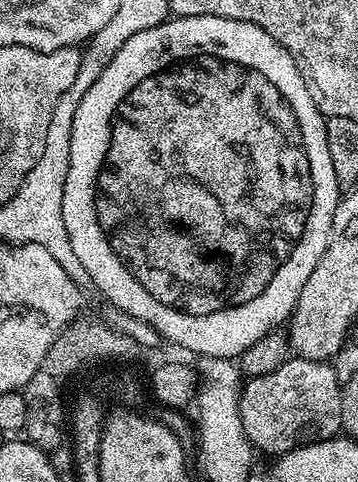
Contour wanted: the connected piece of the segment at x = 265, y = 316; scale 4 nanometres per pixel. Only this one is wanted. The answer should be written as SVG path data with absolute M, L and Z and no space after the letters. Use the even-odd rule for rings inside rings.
M173 16L164 22L159 22L148 28L144 32L136 32L131 38L122 39L121 46L115 49L110 55L110 62L100 72L100 76L84 92L84 100L80 100L80 108L76 108L76 116L72 120L72 148L70 149L70 167L68 168L68 180L64 180L64 200L62 201L62 215L64 216L64 228L68 232L68 240L72 240L72 252L76 252L76 260L84 264L84 269L88 276L92 276L92 287L95 291L99 290L116 309L122 310L123 315L135 318L153 328L163 339L175 342L178 346L183 346L186 350L191 350L195 356L203 358L226 358L237 359L260 336L264 336L270 330L279 329L289 319L296 308L296 300L308 284L308 276L312 276L312 268L324 256L324 248L328 248L328 240L332 232L332 216L334 208L340 201L340 187L334 178L332 168L332 156L328 152L326 143L326 118L316 108L312 96L308 96L308 88L304 84L304 76L300 76L300 68L292 60L292 56L286 51L279 42L264 28L260 28L251 22L236 20L235 18L225 18L224 16L184 16L175 18Z

